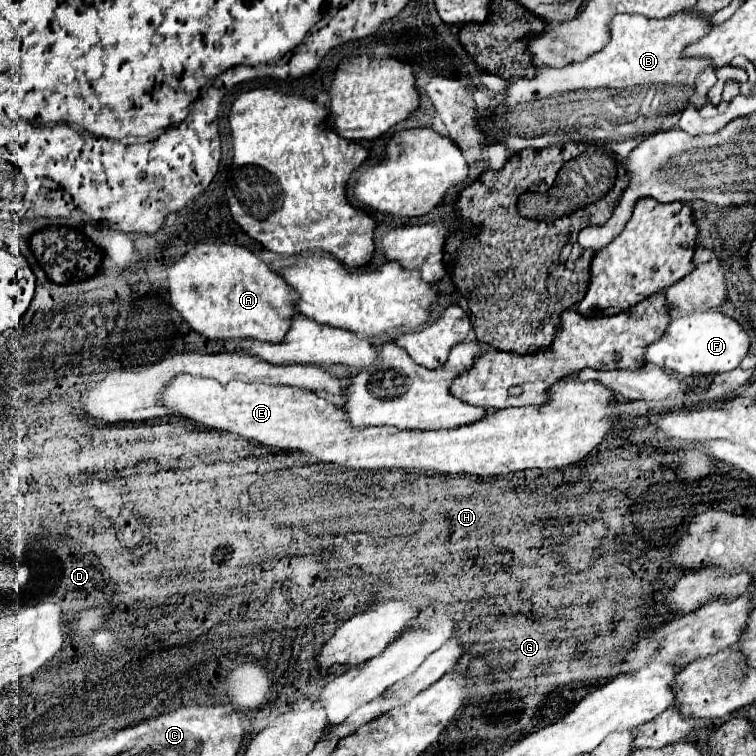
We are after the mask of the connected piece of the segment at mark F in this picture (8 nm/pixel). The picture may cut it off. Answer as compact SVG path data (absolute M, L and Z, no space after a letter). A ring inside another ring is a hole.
M718 310L696 312L686 318L674 318L670 322L660 342L648 346L646 364L656 364L660 368L674 370L680 376L720 374L738 368L744 356L748 354L748 348L750 348L750 336L734 318Z

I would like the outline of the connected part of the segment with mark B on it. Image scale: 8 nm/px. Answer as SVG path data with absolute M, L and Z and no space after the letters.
M682 10L682 12L676 12L674 16L668 16L668 18L662 18L662 20L654 20L654 18L646 18L646 16L638 16L638 14L618 14L614 16L612 24L610 24L610 34L612 34L612 40L610 44L590 56L588 60L580 62L580 64L568 64L566 68L548 68L548 66L536 66L536 76L534 78L522 78L514 84L508 86L508 90L504 92L506 100L508 100L508 114L506 118L500 116L502 122L506 122L506 132L510 132L508 138L504 138L504 144L510 146L512 150L524 150L524 148L548 148L548 146L554 146L554 144L566 144L566 142L584 142L584 144L606 144L606 142L624 142L624 140L634 140L634 138L646 138L654 132L660 130L660 124L664 122L664 118L676 114L676 112L682 112L688 104L696 104L696 106L702 106L706 104L708 100L708 90L716 84L716 68L710 60L706 58L688 58L684 56L684 48L696 40L700 40L702 36L706 36L708 32L712 30L712 24L706 16L702 14L696 14L696 12L688 12L688 10Z

